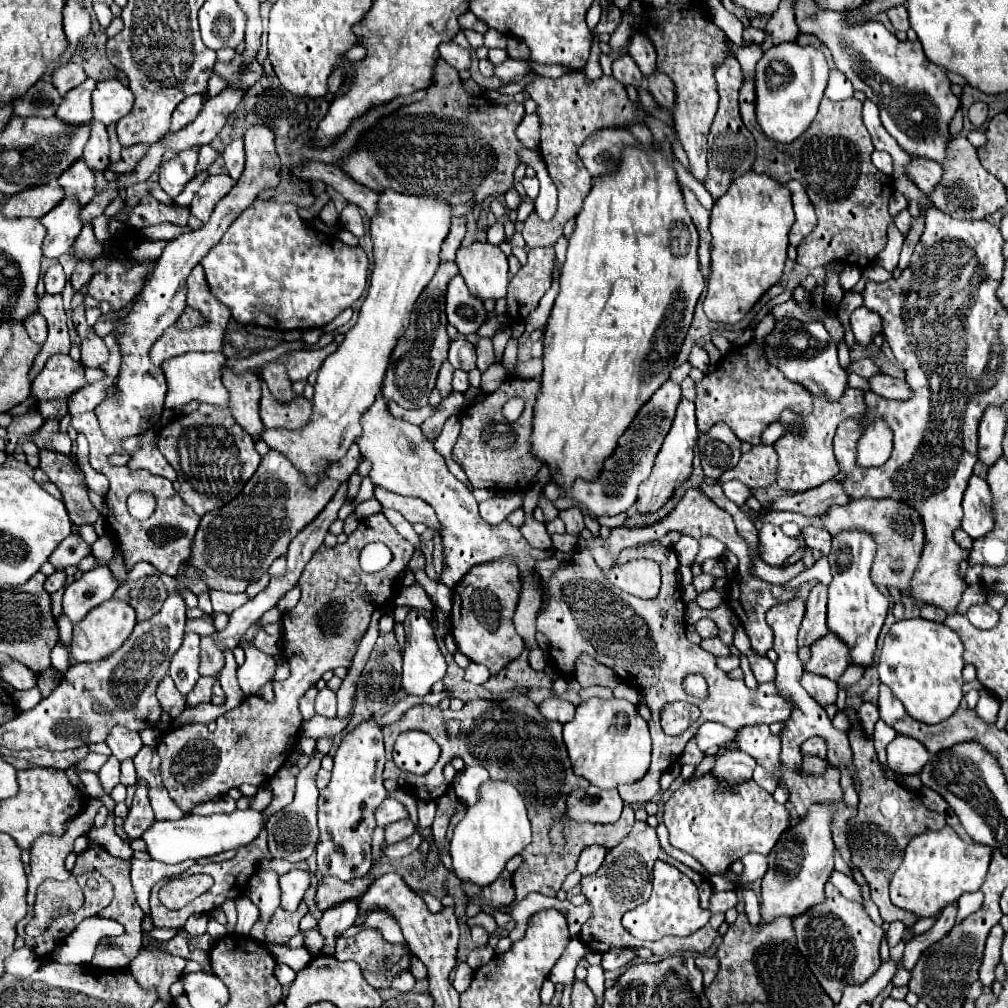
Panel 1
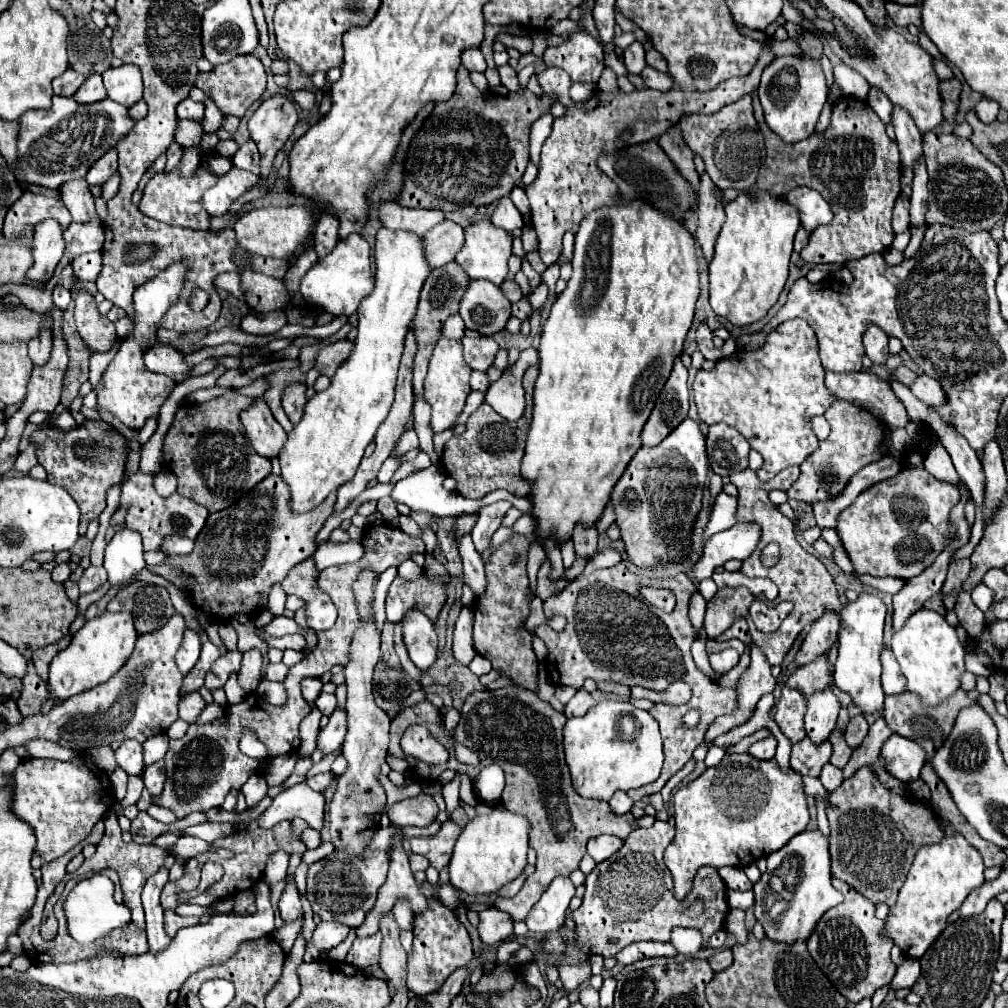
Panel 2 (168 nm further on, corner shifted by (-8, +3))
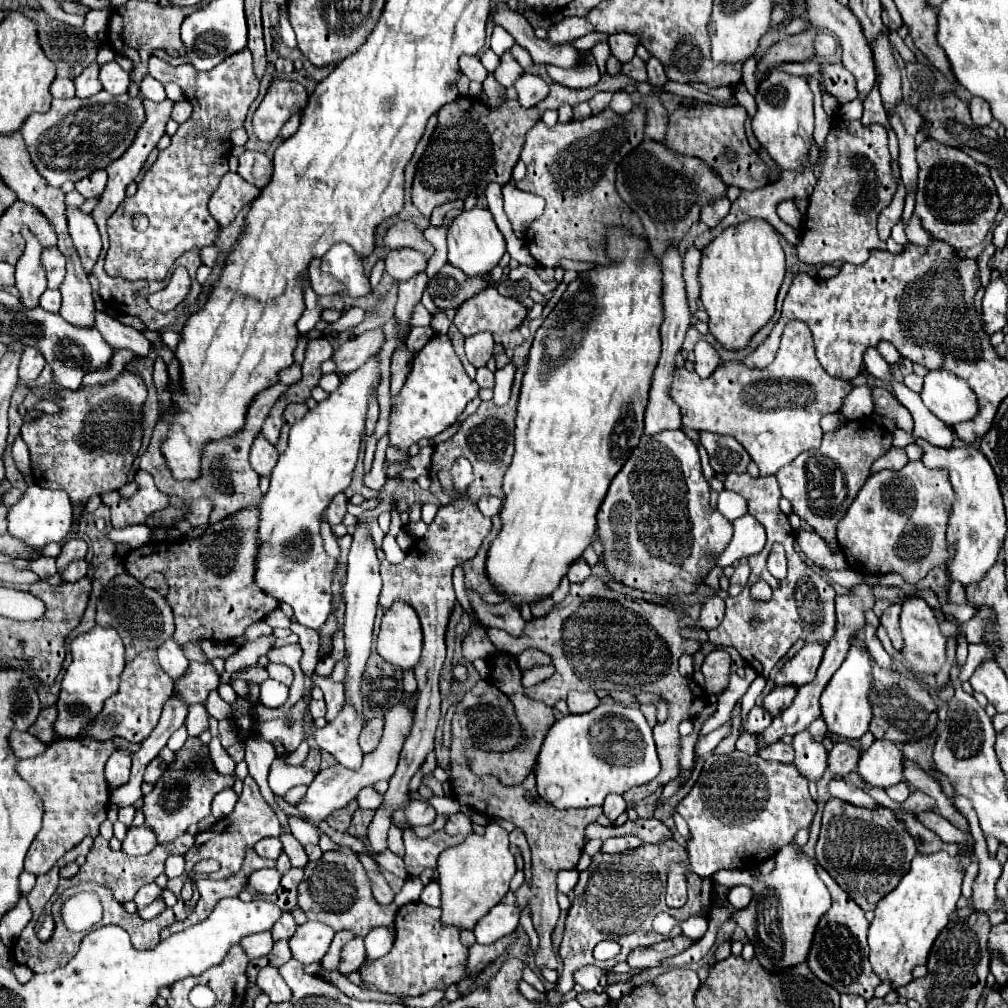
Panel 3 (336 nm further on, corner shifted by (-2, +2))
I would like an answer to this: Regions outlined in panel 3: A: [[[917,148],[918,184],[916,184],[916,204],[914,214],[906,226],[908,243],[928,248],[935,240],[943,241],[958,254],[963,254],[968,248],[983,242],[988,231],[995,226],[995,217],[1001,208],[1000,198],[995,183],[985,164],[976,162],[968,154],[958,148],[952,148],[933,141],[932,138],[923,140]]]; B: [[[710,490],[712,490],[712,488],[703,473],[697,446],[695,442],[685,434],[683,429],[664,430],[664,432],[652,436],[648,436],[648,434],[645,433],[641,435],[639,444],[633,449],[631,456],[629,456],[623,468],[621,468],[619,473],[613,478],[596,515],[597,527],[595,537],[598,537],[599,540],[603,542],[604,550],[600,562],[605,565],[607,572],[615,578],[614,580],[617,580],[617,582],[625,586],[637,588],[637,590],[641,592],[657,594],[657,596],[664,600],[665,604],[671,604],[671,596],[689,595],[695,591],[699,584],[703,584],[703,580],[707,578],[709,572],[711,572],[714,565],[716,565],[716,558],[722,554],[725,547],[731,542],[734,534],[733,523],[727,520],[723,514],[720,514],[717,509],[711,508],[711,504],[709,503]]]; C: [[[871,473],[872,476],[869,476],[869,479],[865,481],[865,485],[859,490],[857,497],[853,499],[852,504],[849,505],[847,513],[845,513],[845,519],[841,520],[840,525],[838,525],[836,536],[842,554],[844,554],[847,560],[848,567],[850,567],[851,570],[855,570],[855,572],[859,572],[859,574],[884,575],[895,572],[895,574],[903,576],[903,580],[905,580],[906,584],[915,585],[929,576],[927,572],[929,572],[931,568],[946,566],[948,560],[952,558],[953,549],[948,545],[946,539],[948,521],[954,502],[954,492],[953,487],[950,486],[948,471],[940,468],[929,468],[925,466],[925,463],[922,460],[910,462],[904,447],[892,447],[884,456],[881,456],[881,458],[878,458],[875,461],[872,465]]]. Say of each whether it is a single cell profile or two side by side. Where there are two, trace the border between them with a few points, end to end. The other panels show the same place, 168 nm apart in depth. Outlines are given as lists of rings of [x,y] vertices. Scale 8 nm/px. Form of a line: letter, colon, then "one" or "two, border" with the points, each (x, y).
A: two, border (914, 212), (922, 226), (935, 239)
B: one
C: two, border (909, 462), (900, 469), (884, 468), (872, 473)

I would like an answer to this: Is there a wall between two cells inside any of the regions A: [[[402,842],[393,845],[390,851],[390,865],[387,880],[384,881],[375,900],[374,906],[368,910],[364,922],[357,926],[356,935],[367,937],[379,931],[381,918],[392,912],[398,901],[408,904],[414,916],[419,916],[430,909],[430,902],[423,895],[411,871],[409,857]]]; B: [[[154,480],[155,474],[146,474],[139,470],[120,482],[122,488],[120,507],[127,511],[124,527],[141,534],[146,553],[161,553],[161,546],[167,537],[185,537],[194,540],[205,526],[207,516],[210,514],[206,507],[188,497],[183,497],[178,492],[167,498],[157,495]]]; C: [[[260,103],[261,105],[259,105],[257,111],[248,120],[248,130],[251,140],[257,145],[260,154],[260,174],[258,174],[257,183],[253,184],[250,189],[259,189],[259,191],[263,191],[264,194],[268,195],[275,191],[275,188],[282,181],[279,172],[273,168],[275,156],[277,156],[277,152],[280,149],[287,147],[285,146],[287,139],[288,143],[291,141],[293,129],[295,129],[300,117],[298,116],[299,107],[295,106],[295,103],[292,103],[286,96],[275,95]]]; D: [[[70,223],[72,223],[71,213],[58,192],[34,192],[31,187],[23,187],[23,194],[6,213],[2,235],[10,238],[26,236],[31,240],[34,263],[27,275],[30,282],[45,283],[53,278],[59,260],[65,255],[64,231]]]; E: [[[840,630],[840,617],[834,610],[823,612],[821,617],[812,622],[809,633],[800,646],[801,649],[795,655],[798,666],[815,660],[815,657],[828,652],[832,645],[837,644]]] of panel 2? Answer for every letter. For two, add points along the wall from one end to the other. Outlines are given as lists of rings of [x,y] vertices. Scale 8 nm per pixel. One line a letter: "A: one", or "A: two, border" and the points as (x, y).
A: one
B: one
C: one
D: two, border (64, 228), (54, 218), (44, 218), (33, 228), (32, 239)
E: one

